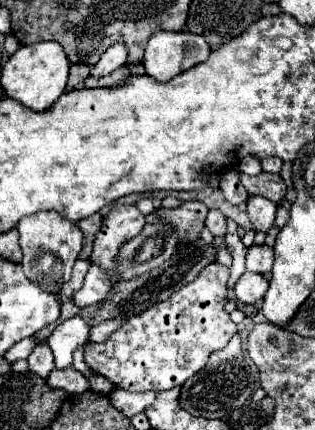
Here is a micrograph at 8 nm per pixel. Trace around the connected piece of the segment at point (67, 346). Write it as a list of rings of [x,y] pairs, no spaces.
[[[72,316],[56,326],[56,330],[46,338],[52,348],[55,366],[62,369],[72,364],[72,352],[88,342],[88,332],[90,326],[82,320],[82,316]]]

